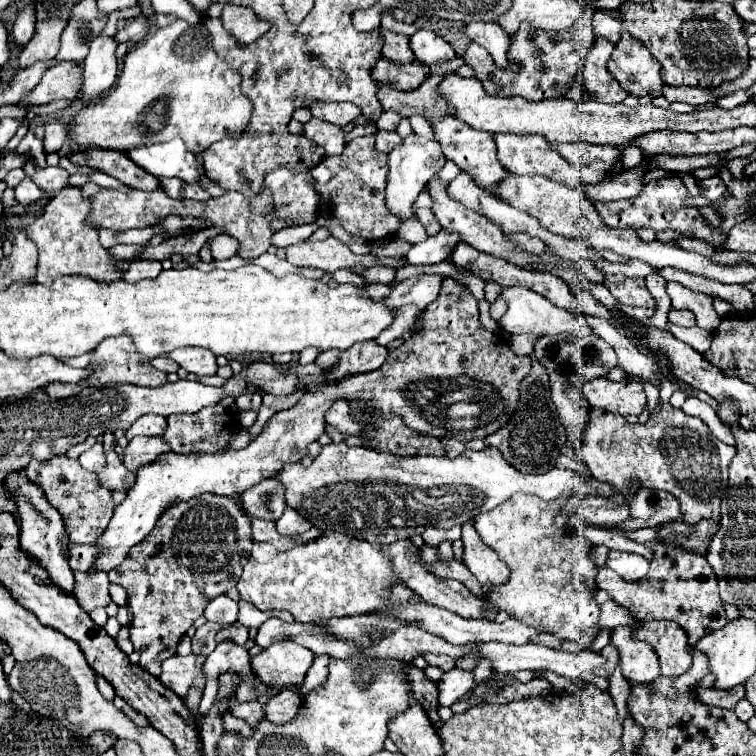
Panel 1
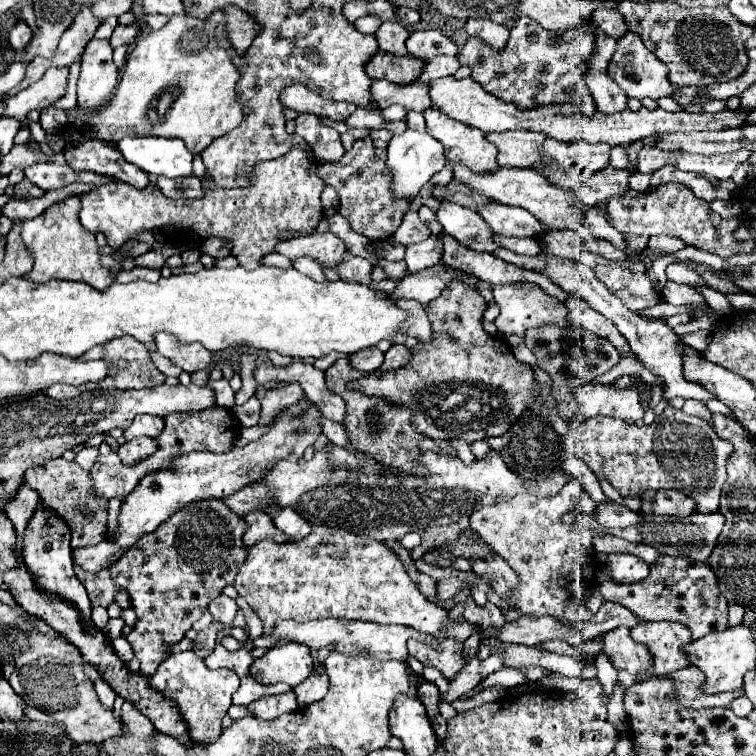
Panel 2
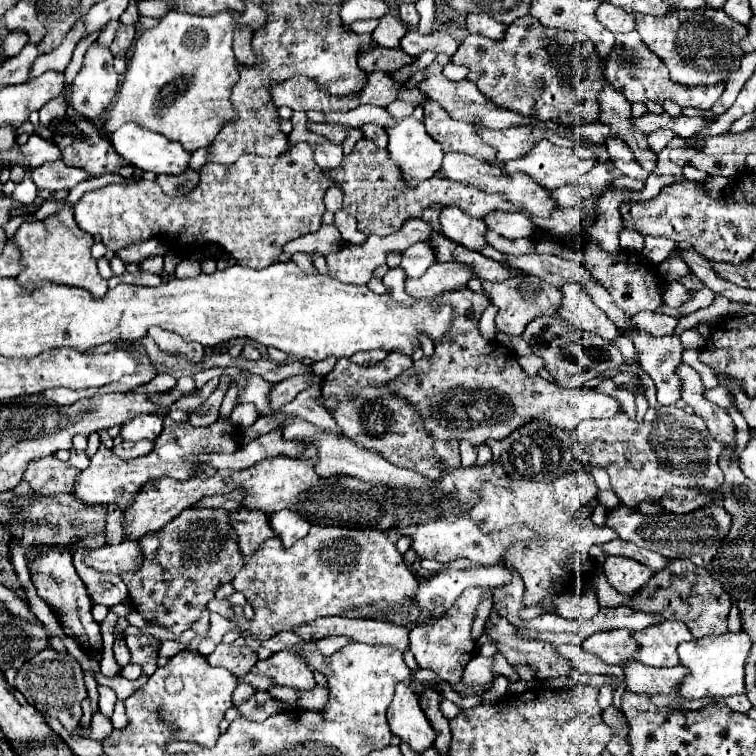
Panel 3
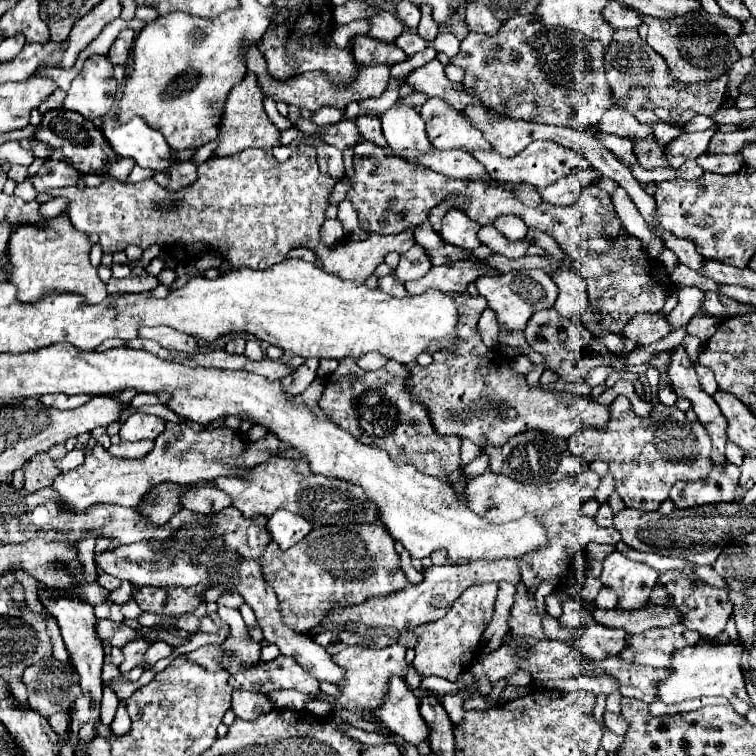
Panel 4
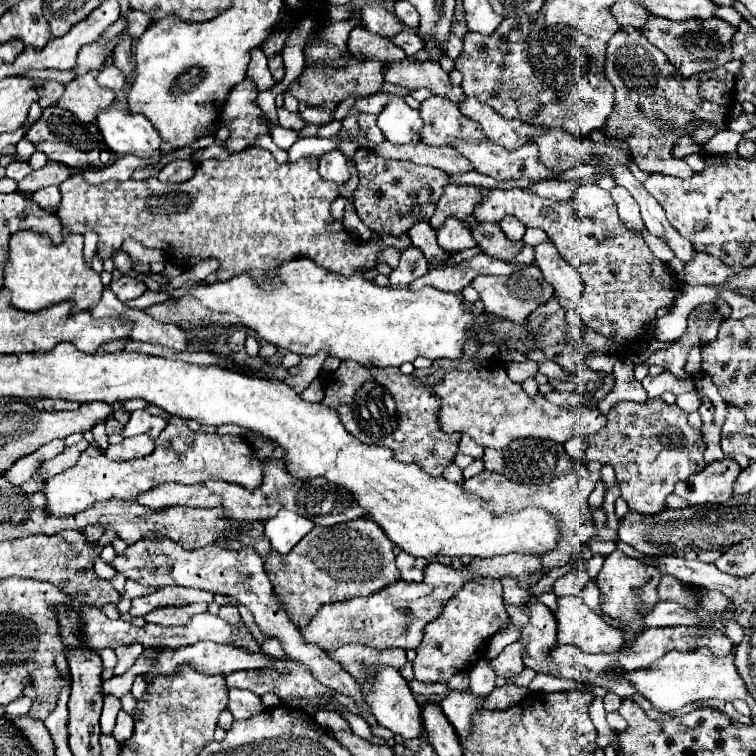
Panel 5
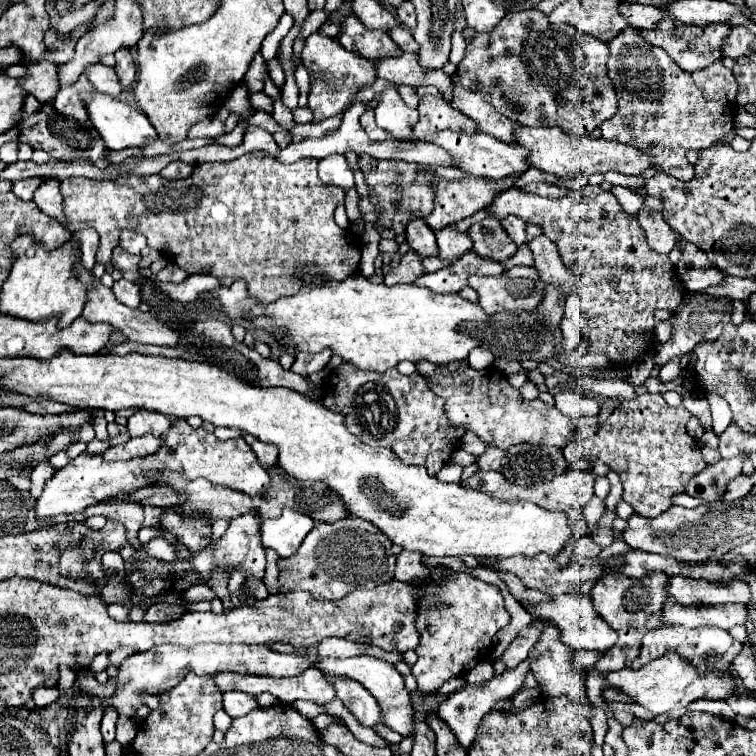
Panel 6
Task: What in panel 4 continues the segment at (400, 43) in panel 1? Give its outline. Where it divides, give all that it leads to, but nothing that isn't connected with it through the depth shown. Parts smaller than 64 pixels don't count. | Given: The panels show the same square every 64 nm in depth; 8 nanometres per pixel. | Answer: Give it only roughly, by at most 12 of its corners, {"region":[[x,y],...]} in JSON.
{"region":[[380,10],[370,22],[368,36],[394,42],[404,24]]}

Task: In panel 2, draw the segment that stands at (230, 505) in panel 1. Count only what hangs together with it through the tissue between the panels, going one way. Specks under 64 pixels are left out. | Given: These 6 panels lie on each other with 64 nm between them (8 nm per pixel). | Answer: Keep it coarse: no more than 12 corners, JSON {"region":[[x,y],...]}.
{"region":[[188,504],[110,568],[152,676],[246,560],[240,516]]}

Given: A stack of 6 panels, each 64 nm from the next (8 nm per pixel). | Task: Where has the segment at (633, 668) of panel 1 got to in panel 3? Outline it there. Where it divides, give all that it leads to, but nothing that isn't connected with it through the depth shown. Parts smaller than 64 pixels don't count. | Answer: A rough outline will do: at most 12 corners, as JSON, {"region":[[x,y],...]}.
{"region":[[604,630],[588,636],[582,648],[606,664],[634,660],[636,640],[628,630]]}

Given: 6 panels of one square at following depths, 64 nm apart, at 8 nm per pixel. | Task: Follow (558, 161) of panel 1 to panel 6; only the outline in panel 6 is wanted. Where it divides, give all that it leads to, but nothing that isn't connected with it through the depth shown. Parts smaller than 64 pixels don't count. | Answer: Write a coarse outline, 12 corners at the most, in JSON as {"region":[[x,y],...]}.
{"region":[[456,84],[450,106],[480,132],[512,142],[516,122],[496,112],[480,92]]}

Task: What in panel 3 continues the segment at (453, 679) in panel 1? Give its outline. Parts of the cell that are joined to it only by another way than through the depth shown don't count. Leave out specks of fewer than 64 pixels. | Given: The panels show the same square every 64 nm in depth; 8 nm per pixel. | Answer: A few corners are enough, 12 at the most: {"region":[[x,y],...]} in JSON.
{"region":[[474,656],[462,682],[488,684],[498,674],[492,658]]}

